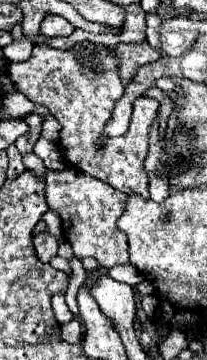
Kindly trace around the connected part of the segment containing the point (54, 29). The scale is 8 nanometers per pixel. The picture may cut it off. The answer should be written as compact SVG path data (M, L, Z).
M47 16L41 24L41 34L47 36L47 38L53 38L53 36L71 36L73 32L73 24L69 24L65 18L61 16Z

